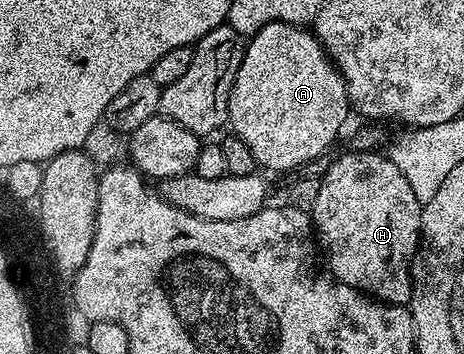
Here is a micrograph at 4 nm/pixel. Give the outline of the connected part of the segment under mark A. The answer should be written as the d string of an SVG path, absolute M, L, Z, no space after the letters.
M293 22L264 24L264 28L245 43L242 63L230 93L228 122L231 127L234 125L233 137L248 144L255 163L263 171L297 171L304 164L318 162L321 154L337 140L349 114L352 114L352 107L346 81L322 47L322 41L305 25Z

